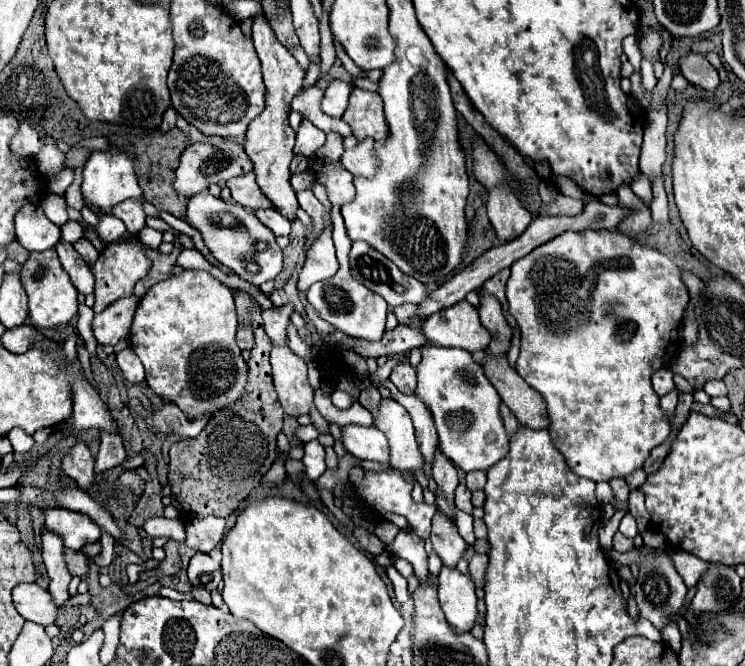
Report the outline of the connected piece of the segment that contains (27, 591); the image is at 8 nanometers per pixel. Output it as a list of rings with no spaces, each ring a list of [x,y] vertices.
[[[34,582],[32,584],[18,584],[12,590],[12,598],[14,598],[14,606],[20,612],[20,616],[24,616],[30,622],[48,626],[58,616],[58,606],[54,604],[50,592],[40,588]]]

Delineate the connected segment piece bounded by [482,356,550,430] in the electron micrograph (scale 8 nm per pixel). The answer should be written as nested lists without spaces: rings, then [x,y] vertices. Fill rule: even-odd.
[[[486,356],[484,362],[484,372],[488,380],[498,388],[498,394],[502,402],[514,412],[518,422],[526,428],[532,430],[542,430],[548,428],[548,412],[546,412],[546,402],[542,396],[528,386],[516,370],[512,370],[506,362],[506,356]]]

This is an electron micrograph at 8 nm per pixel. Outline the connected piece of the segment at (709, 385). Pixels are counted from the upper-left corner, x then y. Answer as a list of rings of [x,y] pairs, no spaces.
[[[710,380],[710,382],[706,382],[704,392],[708,396],[726,396],[726,384],[722,380]]]

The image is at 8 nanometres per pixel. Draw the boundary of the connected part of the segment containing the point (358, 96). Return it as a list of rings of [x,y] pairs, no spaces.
[[[352,88],[348,108],[342,114],[342,120],[352,128],[354,138],[364,140],[386,140],[388,124],[384,120],[382,100],[376,92],[368,92],[362,88]]]

